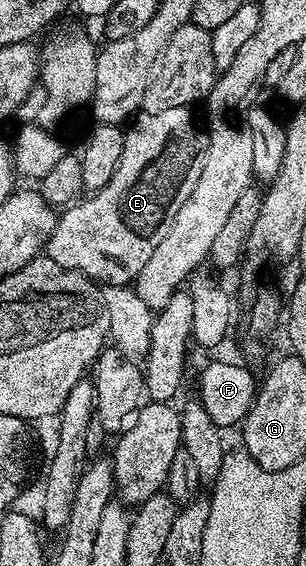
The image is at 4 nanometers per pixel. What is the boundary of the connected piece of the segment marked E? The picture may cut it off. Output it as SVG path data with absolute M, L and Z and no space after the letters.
M171 107L171 111L158 113L141 113L124 130L122 155L110 182L101 190L68 206L58 216L55 231L51 231L44 248L51 260L59 263L59 267L67 267L105 285L129 285L136 282L139 271L143 271L147 259L151 259L155 252L155 247L163 243L163 235L171 231L171 223L175 223L179 207L187 203L187 195L191 195L195 182L203 171L203 159L207 159L208 132L202 126L200 129L189 113L192 112L186 107Z

